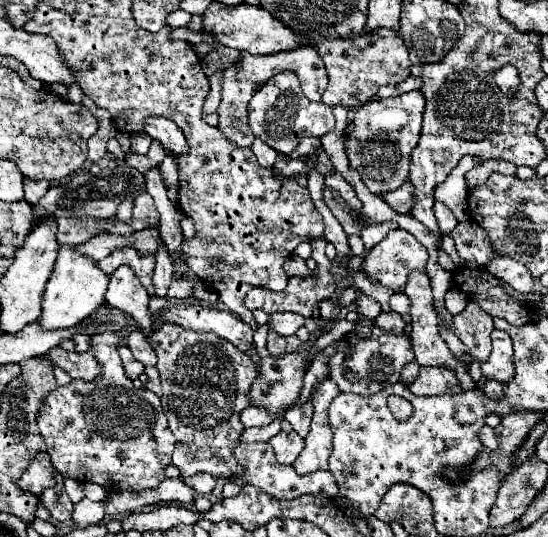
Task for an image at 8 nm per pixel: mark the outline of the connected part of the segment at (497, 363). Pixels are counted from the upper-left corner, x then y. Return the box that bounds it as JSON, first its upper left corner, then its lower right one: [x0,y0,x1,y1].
[481,331,513,383]

